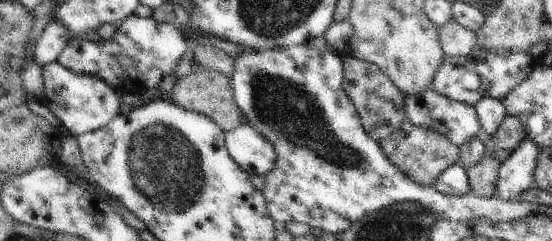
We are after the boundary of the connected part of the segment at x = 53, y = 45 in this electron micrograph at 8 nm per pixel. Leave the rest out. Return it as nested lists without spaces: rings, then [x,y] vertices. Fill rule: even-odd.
[[[52,19],[46,25],[37,40],[36,47],[34,47],[34,61],[42,67],[48,65],[48,63],[57,61],[60,52],[71,39],[72,35],[66,29],[66,25],[62,25],[60,21]]]

